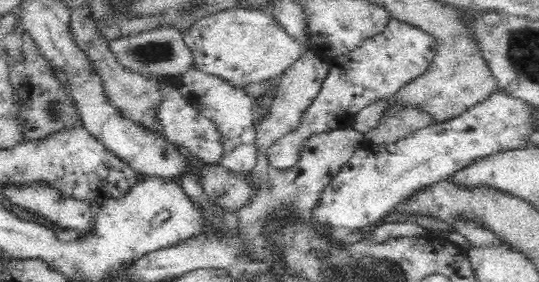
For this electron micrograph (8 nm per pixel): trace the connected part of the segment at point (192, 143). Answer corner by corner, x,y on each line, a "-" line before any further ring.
165,77
163,80
165,80
165,85
161,91
165,99
161,107
158,107
157,113
165,132
165,138
176,147
181,146
181,148
191,150
206,163
218,164
224,154
222,133
212,120
208,120
203,114
200,114
200,111
182,96
175,85
175,79

